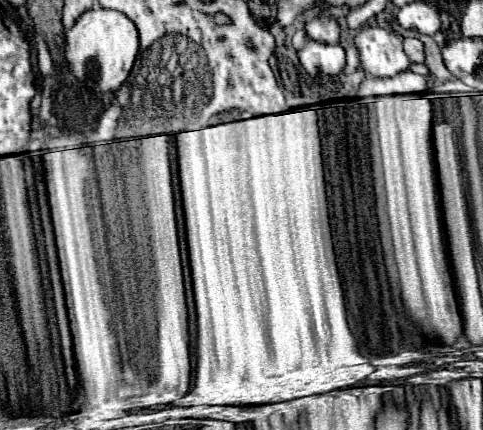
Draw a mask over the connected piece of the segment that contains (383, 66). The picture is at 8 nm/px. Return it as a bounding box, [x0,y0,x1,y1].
[354,26,410,76]

